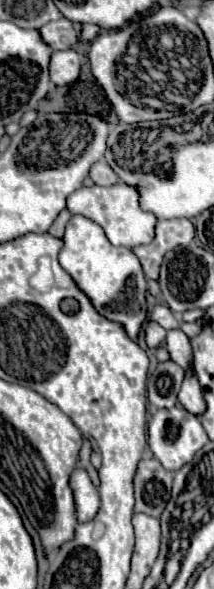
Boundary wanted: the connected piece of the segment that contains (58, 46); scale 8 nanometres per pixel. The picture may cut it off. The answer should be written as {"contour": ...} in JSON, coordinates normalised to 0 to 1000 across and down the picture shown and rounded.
{"contour":[[[304,29],[238,36],[220,42],[201,42],[182,49],[192,70],[220,73],[248,87],[285,87],[285,83],[332,83],[360,76],[360,53],[341,49],[341,39]]]}

